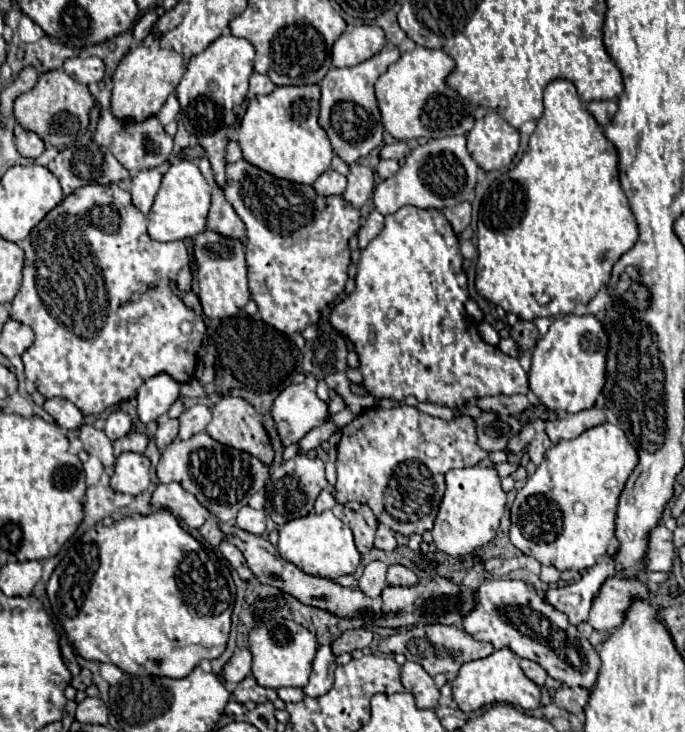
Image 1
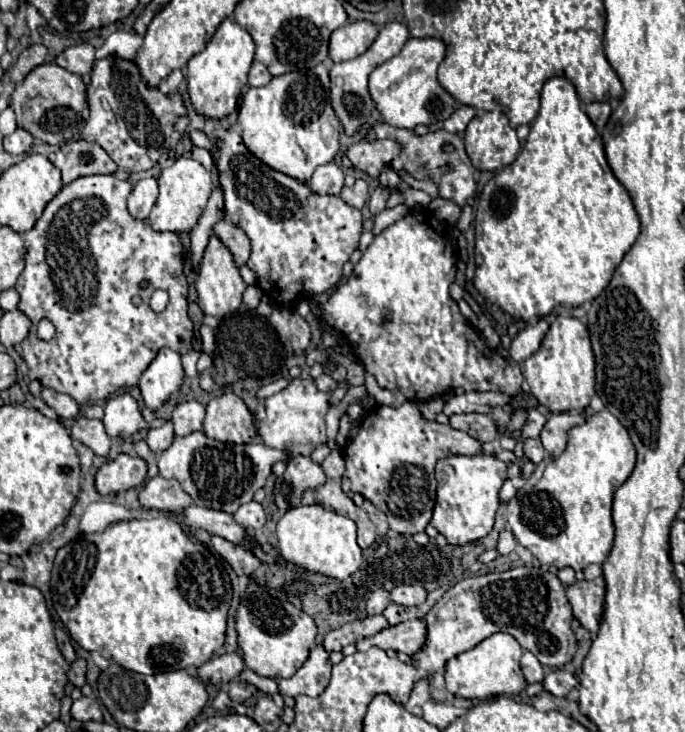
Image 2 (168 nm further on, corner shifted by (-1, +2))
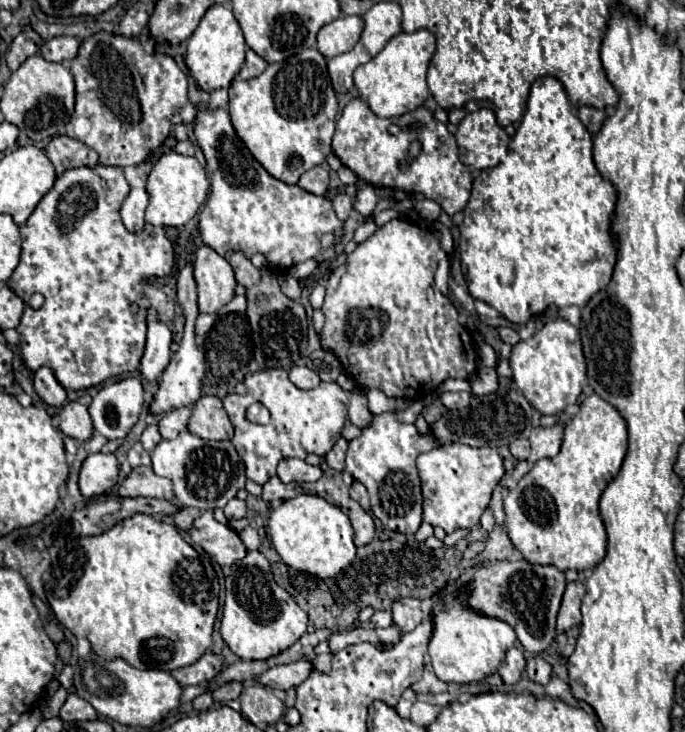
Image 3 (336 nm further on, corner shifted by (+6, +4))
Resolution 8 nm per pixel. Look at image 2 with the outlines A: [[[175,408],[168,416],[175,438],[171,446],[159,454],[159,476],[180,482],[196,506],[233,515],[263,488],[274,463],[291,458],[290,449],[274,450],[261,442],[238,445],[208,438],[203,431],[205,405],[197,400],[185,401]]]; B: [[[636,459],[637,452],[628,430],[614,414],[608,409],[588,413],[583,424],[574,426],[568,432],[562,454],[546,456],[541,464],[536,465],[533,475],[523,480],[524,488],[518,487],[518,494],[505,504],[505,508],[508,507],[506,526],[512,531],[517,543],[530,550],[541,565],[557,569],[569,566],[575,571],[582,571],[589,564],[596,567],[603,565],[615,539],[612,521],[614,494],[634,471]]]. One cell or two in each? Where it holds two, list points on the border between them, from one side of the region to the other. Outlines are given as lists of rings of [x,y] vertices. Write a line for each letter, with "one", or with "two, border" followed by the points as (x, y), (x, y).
A: two, border (202, 431), (192, 431), (175, 437)
B: one

